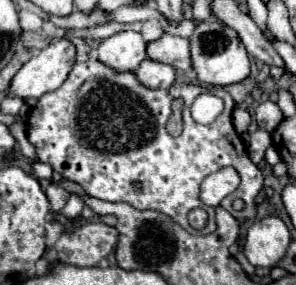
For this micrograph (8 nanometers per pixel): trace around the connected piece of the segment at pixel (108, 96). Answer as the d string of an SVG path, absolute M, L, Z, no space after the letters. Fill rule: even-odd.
M90 59L90 61L82 61L82 63L76 63L72 73L68 75L66 83L56 89L56 91L50 91L46 95L42 95L36 103L36 107L30 109L28 113L28 119L26 119L26 133L28 133L28 139L30 143L36 147L36 155L42 163L48 163L52 165L52 169L56 169L58 173L62 173L66 179L78 183L90 197L96 197L96 199L102 199L102 201L110 201L110 203L130 203L132 207L136 209L154 209L154 211L160 211L168 217L172 217L178 225L182 225L188 233L196 235L206 235L206 233L212 233L216 229L216 223L214 223L214 207L206 207L202 201L200 201L200 183L206 175L218 171L220 167L226 167L226 165L232 165L238 173L240 173L240 187L230 193L228 197L222 199L222 207L232 213L236 219L252 219L254 213L256 213L256 205L254 205L254 199L256 195L260 193L262 185L264 185L264 179L262 179L262 171L250 161L248 157L248 151L246 151L246 145L242 141L242 137L238 137L234 125L232 125L232 111L234 111L234 99L230 97L230 93L226 93L224 87L214 87L214 85L182 85L182 87L172 87L170 91L166 89L148 89L146 85L140 85L140 81L136 79L134 73L116 73L114 69L108 69L108 65L104 65L102 61L98 59ZM200 93L212 93L212 95L218 95L224 99L224 111L218 115L218 119L214 123L208 123L208 125L200 125L192 119L190 115L190 103L184 107L184 113L182 113L182 121L184 121L184 129L182 129L182 135L180 137L172 137L166 133L166 121L168 117L172 115L172 109L170 109L170 103L174 97L182 97L182 99L196 99ZM82 99L92 99L92 101L98 101L98 135L94 135L92 129L88 129L88 141L84 141L82 137L76 135L76 119L78 119L78 113L76 109L80 107L80 101ZM234 199L242 199L244 201L244 209L242 211L236 211L232 207L232 201ZM196 207L202 207L206 213L208 213L208 225L200 231L192 229L186 215L188 211L196 209Z

